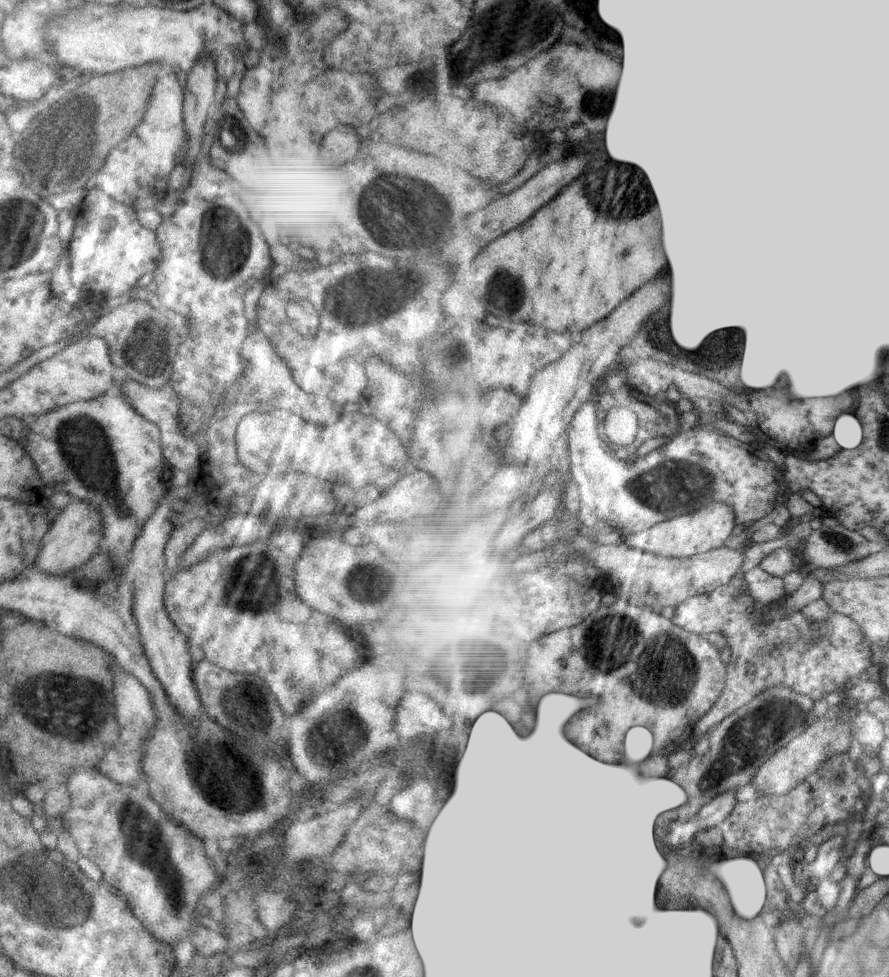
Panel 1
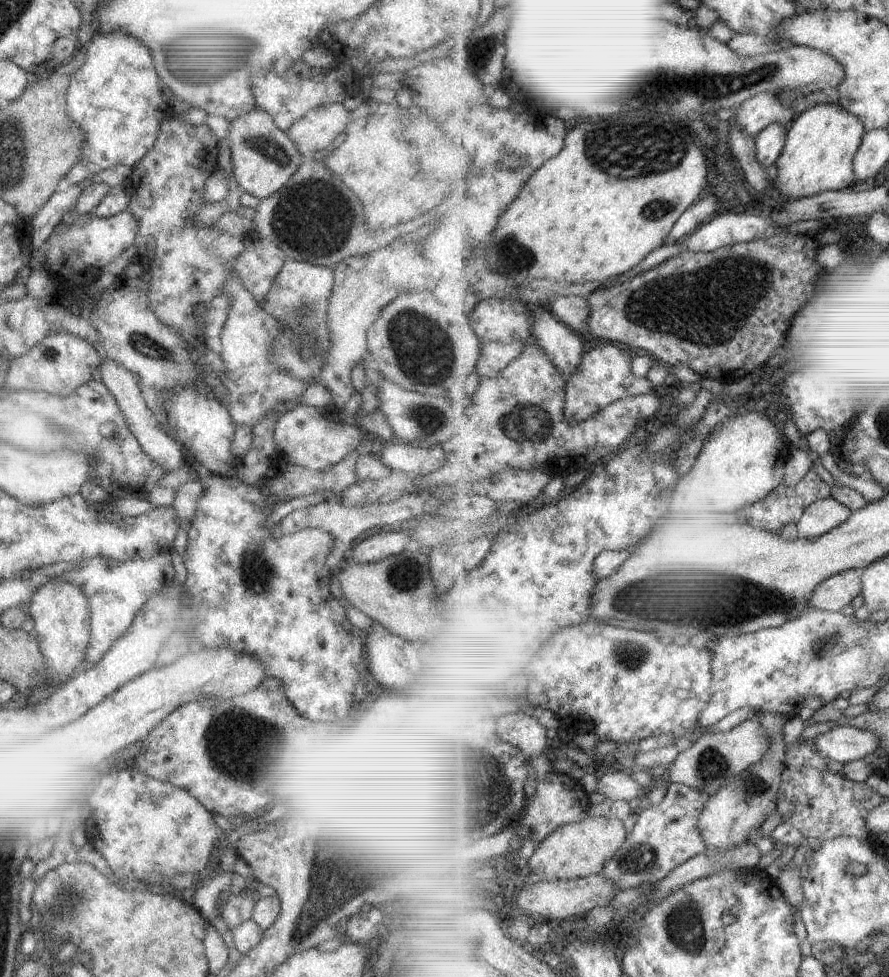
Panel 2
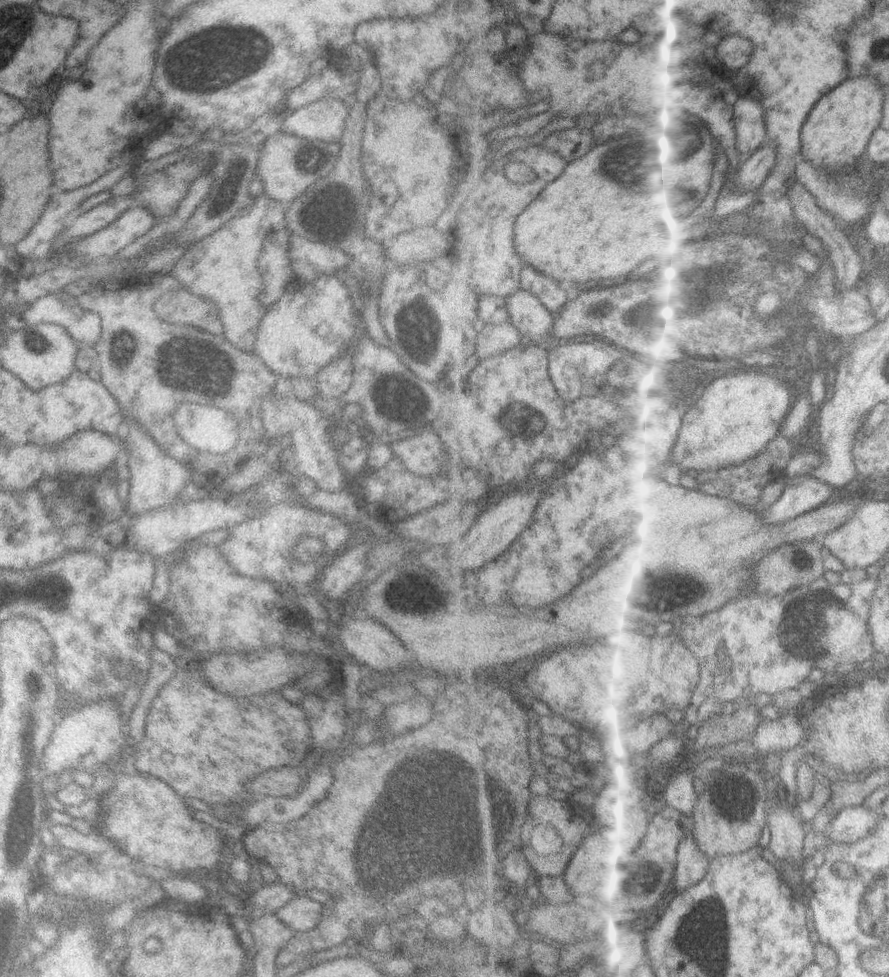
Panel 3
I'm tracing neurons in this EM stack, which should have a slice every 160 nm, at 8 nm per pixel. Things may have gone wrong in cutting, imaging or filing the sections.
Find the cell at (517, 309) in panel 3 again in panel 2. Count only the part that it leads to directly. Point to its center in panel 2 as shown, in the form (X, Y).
(563, 345)

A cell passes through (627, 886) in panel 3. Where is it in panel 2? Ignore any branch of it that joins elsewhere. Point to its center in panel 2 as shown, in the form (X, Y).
(664, 836)

